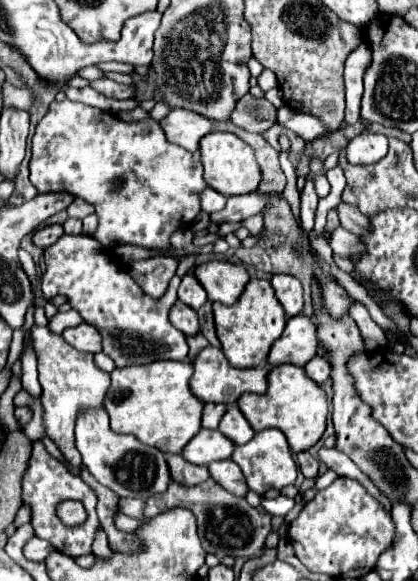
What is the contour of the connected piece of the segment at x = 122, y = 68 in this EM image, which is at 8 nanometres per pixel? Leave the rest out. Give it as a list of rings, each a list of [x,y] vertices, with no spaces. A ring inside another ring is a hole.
[[[106,62],[106,63],[99,63],[95,65],[99,67],[104,72],[118,72],[124,74],[131,74],[134,71],[134,66],[130,64],[124,64],[120,62]]]

